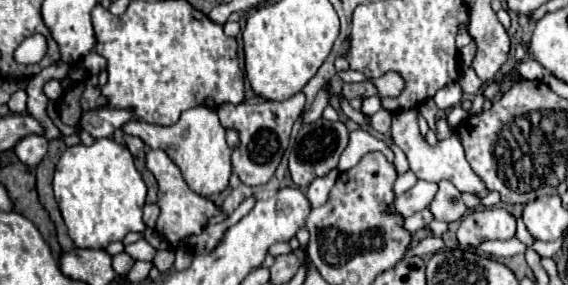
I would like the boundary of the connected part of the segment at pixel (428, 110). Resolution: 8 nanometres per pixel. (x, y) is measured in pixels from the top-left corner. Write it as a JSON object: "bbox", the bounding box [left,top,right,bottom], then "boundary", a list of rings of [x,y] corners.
{"bbox":[420,102,438,130],"boundary":[[[422,102],[422,104],[420,104],[420,110],[422,110],[428,126],[434,130],[434,128],[436,128],[436,126],[434,126],[434,124],[436,124],[436,114],[438,114],[436,104],[434,104],[434,102]]]}

